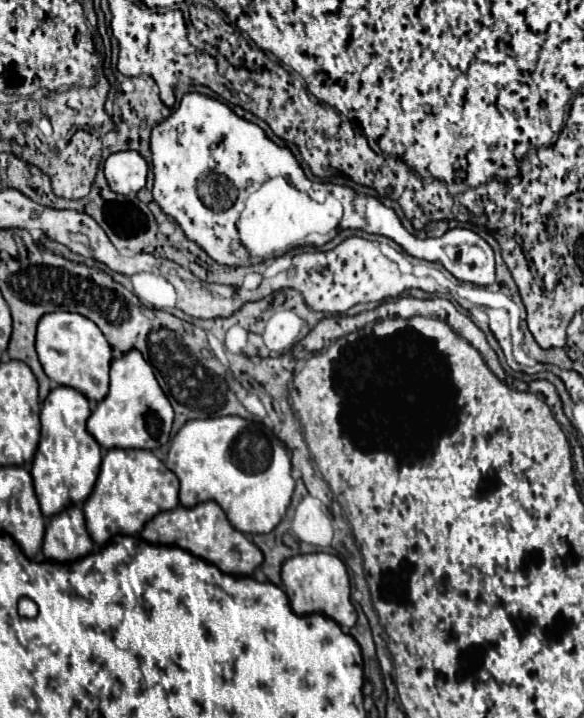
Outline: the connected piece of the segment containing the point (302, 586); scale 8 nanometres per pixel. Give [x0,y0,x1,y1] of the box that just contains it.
[281,553,357,631]

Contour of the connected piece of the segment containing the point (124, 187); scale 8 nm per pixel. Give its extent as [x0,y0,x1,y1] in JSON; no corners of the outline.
[105,151,149,195]

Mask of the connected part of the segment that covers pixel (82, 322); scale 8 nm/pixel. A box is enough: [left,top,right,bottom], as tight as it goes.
[37,311,111,401]

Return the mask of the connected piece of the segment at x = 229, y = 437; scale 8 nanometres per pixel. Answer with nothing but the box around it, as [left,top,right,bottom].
[165,415,295,535]

